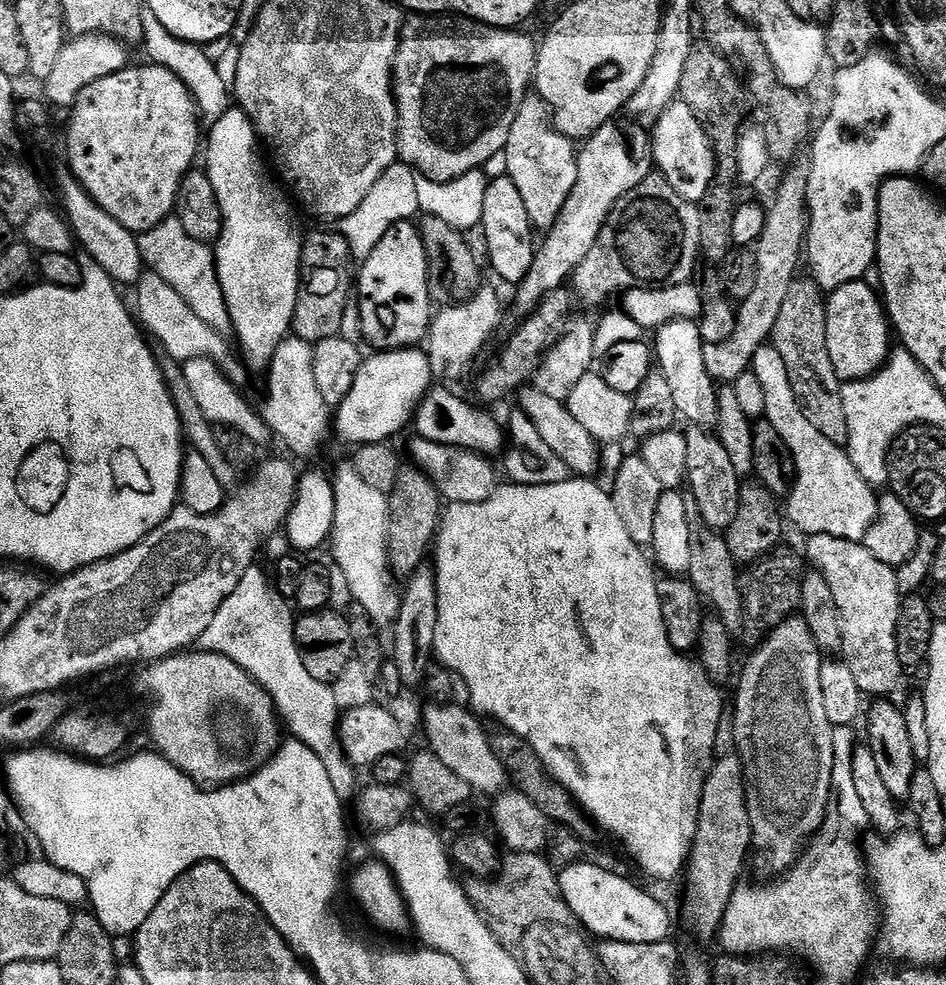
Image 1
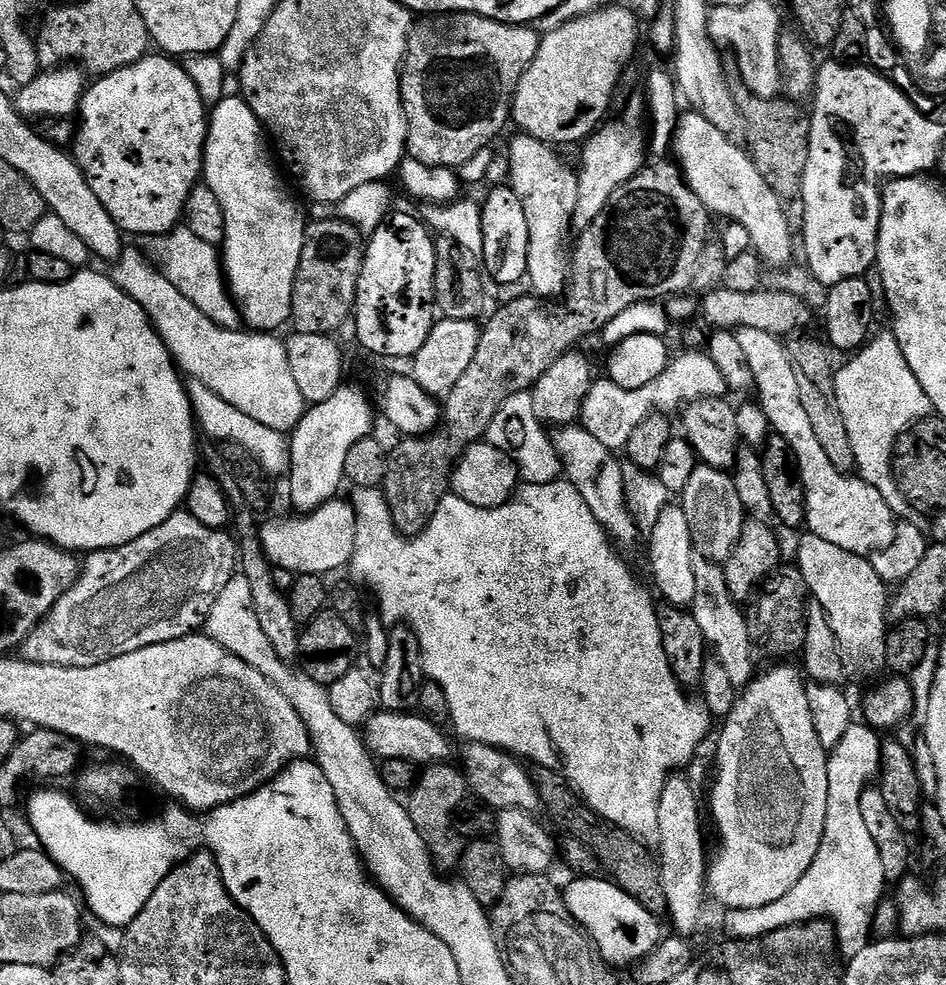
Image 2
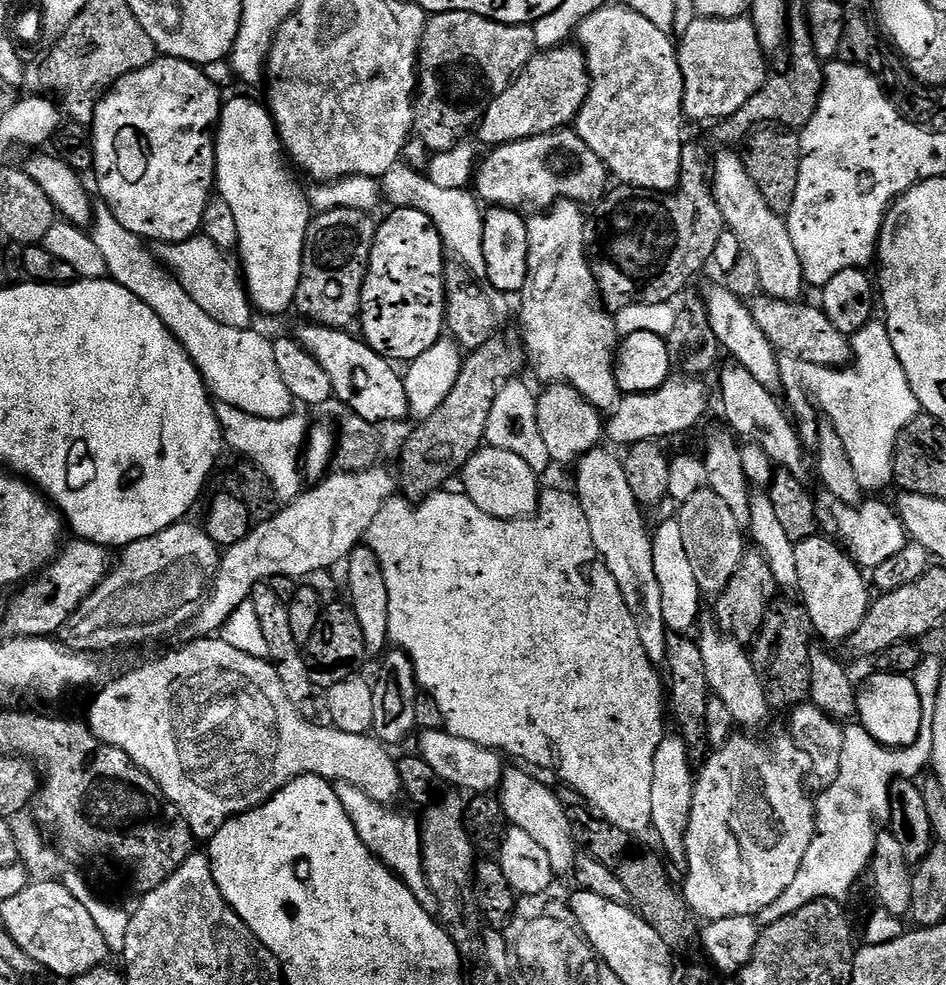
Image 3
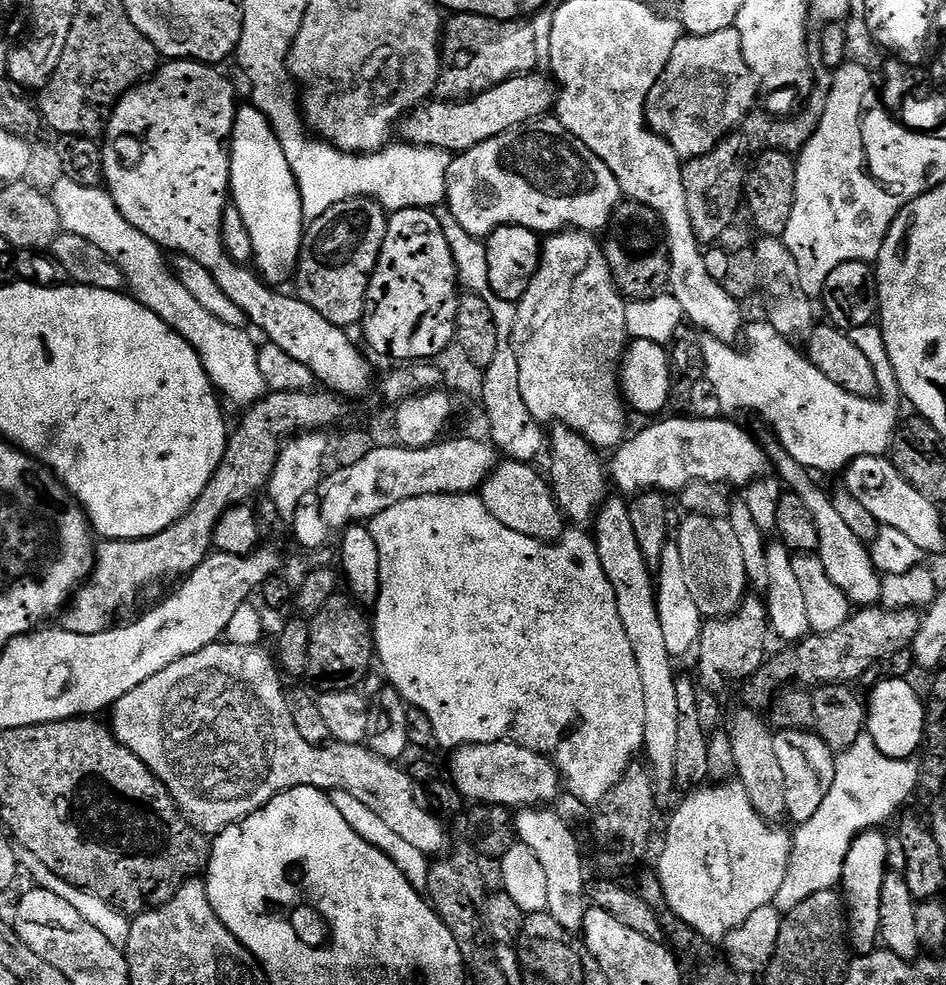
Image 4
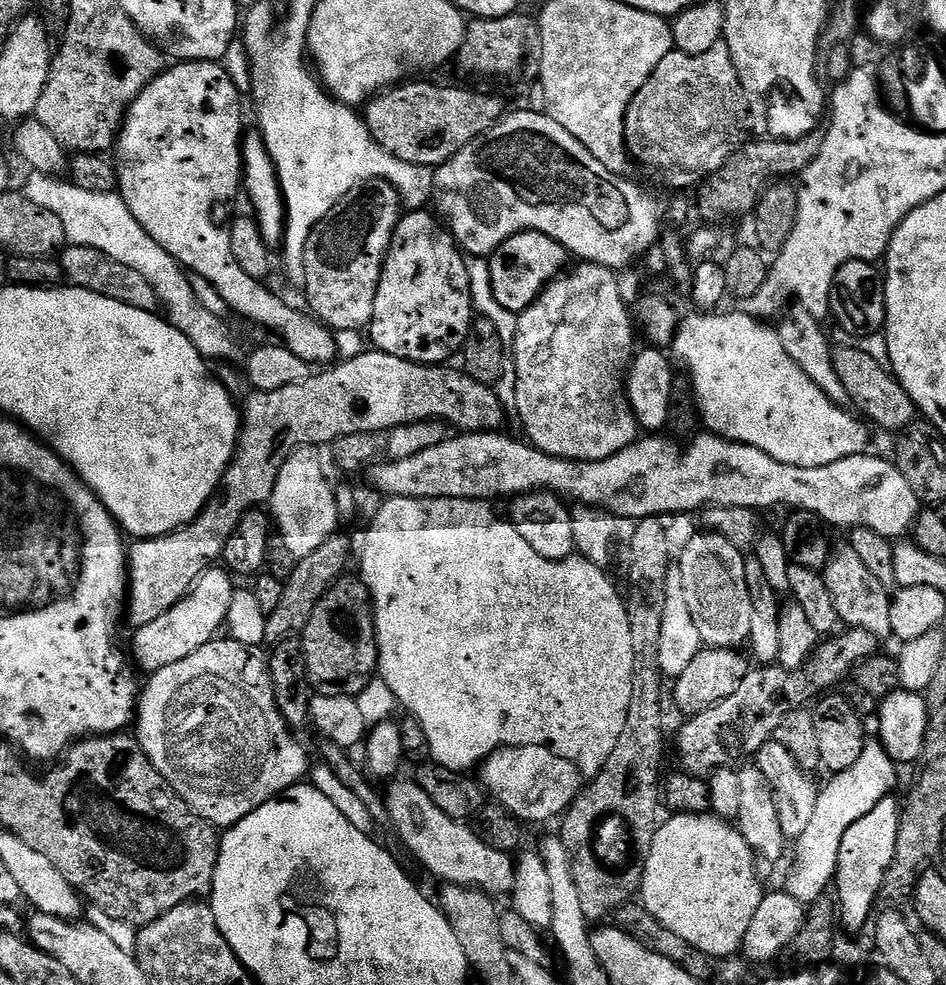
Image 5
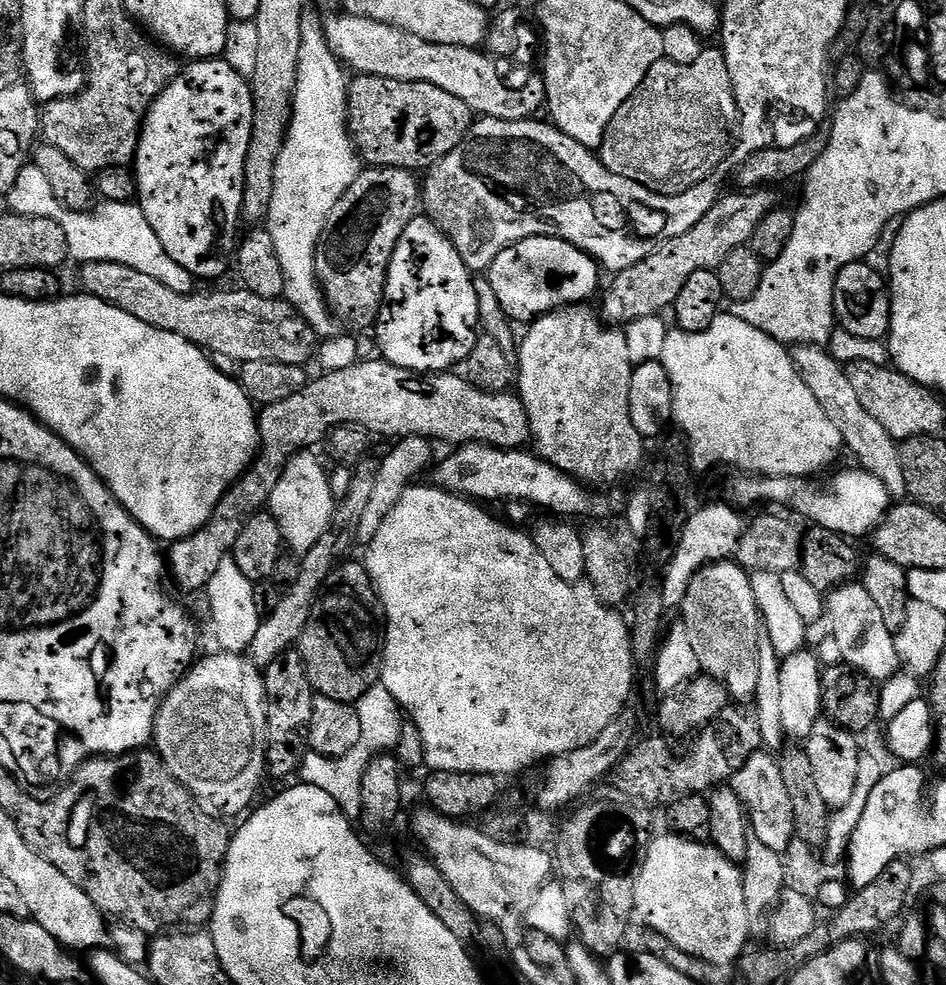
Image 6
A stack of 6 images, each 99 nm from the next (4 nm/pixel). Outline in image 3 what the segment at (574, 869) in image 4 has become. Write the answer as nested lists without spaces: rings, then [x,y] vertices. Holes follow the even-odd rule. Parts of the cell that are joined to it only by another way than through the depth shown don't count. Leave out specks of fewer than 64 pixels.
[[[509,767],[500,780],[498,799],[504,811],[504,819],[511,827],[526,830],[526,834],[530,834],[530,838],[534,838],[542,845],[542,850],[546,850],[546,854],[550,854],[553,873],[571,873],[578,855],[578,845],[572,833],[570,818],[562,806],[560,797],[555,791],[551,792],[542,781],[535,780],[531,776],[531,774],[533,775],[531,771],[520,768]]]

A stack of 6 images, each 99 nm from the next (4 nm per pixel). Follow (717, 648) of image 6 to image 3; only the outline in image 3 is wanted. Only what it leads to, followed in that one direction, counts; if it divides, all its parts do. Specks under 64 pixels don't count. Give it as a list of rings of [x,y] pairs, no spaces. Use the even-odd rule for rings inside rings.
[[[709,487],[702,489],[694,498],[679,505],[678,519],[682,526],[682,539],[686,545],[686,558],[690,558],[692,580],[698,582],[701,593],[719,594],[726,590],[730,578],[738,570],[746,551],[746,532],[740,528],[733,512]]]

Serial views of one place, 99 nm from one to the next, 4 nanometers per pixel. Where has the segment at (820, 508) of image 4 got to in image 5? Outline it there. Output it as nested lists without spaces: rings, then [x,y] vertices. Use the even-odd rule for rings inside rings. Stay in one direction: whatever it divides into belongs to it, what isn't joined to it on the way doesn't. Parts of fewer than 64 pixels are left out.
[[[851,543],[835,545],[834,551],[828,557],[828,563],[822,569],[826,582],[826,590],[830,590],[830,598],[834,598],[834,610],[838,610],[841,621],[848,628],[861,628],[871,636],[886,638],[892,636],[890,626],[890,606],[892,596],[889,589],[884,588],[870,569],[858,558],[858,553],[852,549]]]

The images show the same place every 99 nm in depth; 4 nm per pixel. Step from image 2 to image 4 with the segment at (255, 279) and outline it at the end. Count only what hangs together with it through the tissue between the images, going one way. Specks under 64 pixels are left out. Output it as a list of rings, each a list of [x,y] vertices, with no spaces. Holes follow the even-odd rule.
[[[253,104],[241,105],[236,112],[235,126],[232,127],[229,156],[231,158],[230,196],[233,207],[239,210],[245,219],[246,230],[249,231],[250,242],[253,243],[257,273],[270,286],[282,286],[295,273],[300,258],[301,242],[306,227],[302,210],[300,187],[294,178],[293,170],[278,143],[277,135],[269,126],[269,120]]]

